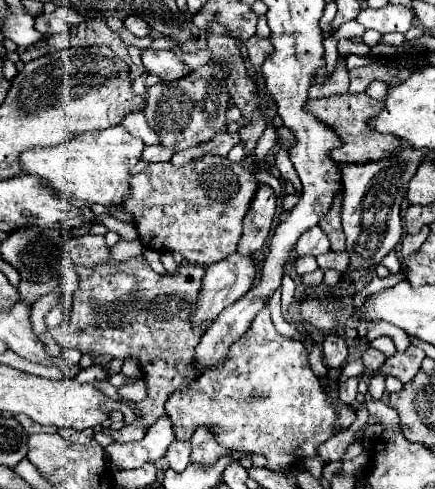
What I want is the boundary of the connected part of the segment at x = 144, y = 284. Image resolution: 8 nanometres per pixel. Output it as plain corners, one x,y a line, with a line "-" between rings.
143,255
131,257
127,261
117,261
117,263
103,263
97,267
75,267
77,275
79,275
79,287
73,295
73,309
71,309
71,319
69,323
61,323
57,329
51,329
49,333
59,341
61,347
75,347
81,353
93,353
93,357
97,355
111,355
111,357
135,357
141,365
143,371
143,379
149,387
147,397
137,403
137,407
143,411
143,419
137,419
133,425
129,427
121,427
117,431
111,431
113,441
117,443
131,443
131,441
139,441
143,439
143,435
147,433
147,427
151,427
151,423
155,423
155,419
159,419
159,415
163,415
165,411
161,409
167,401
167,397
181,387
181,383
191,381
197,373
195,373
195,347
199,343
199,339
203,337
203,333
207,331
205,325
193,325
191,323
191,313
193,313
193,305
197,303
199,291
201,291
201,279
205,275
205,269
201,265
181,265
177,273
163,273
157,275
149,263
145,261

